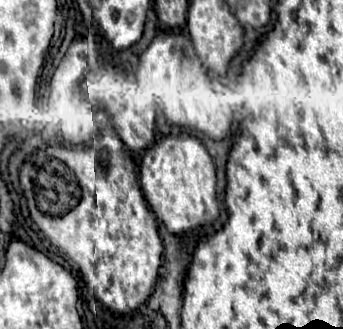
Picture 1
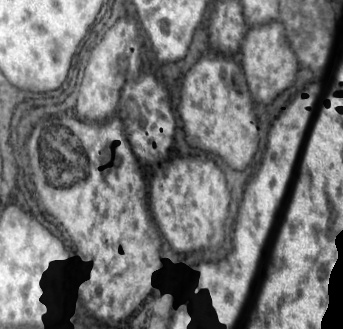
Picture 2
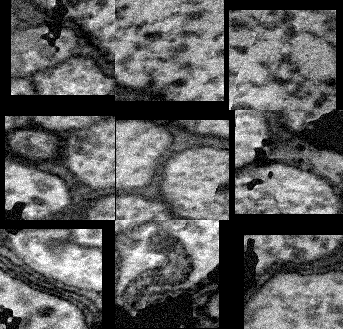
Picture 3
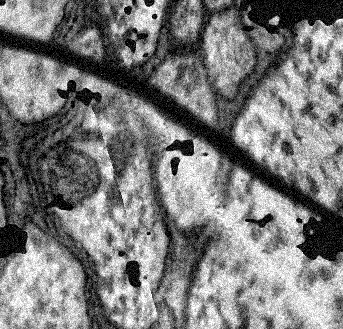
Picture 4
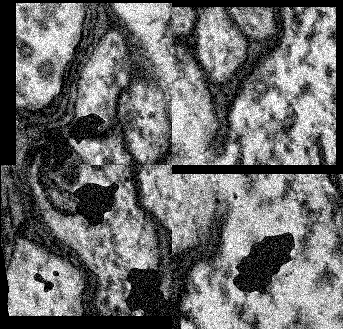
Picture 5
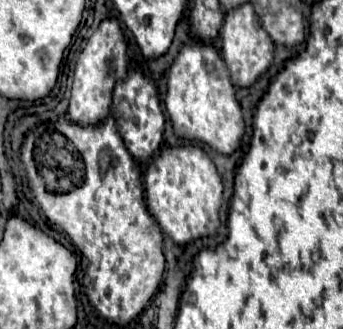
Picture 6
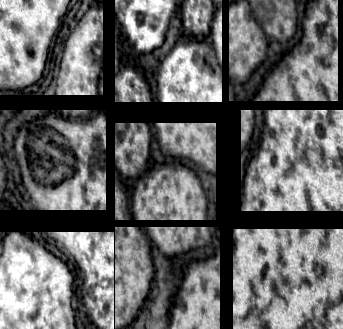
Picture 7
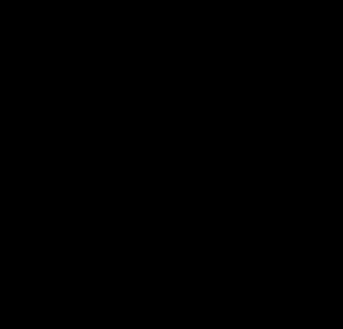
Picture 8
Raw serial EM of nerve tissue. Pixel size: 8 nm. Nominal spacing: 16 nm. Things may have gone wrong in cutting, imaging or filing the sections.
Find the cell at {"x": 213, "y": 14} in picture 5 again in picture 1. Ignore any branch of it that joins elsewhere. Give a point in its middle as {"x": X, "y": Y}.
{"x": 214, "y": 33}

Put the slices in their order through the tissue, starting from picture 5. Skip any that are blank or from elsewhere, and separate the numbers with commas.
5, 6, 2, 7, 1, 3, 4

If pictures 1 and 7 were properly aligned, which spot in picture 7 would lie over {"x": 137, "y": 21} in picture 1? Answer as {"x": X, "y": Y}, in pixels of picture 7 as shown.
{"x": 161, "y": 28}

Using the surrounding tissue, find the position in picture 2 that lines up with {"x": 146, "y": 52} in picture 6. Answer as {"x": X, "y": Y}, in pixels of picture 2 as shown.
{"x": 161, "y": 54}

